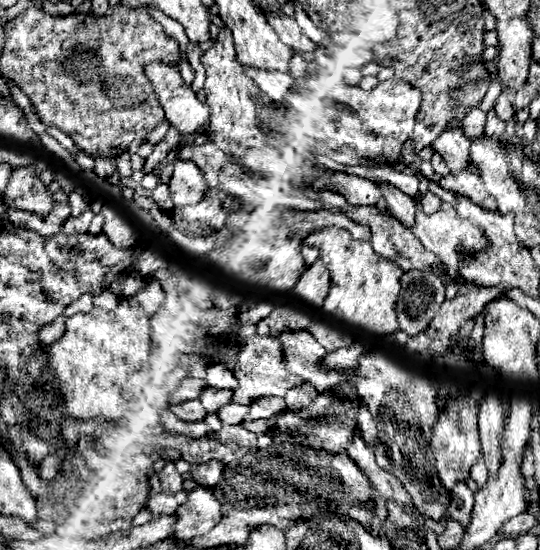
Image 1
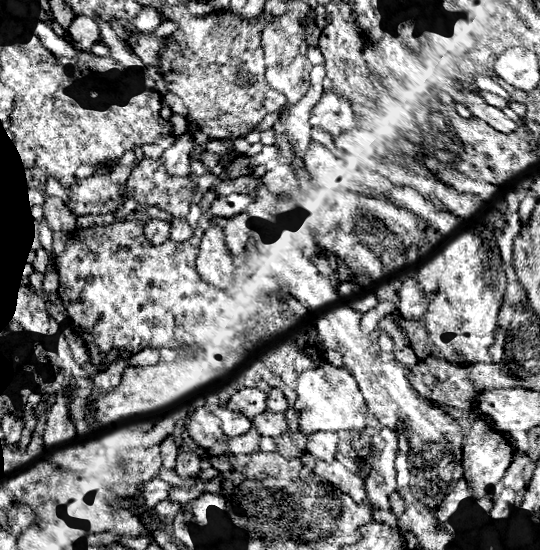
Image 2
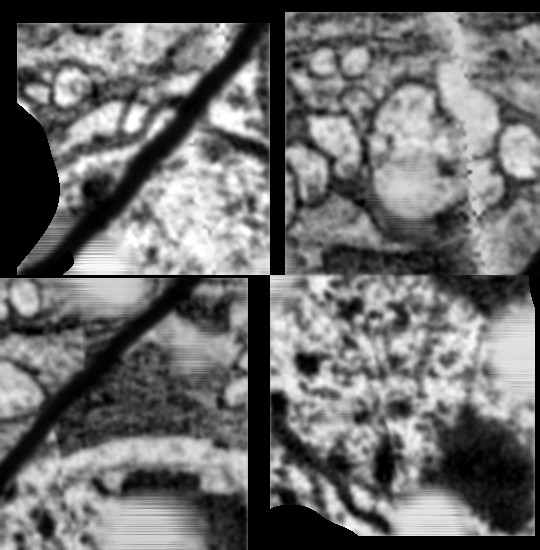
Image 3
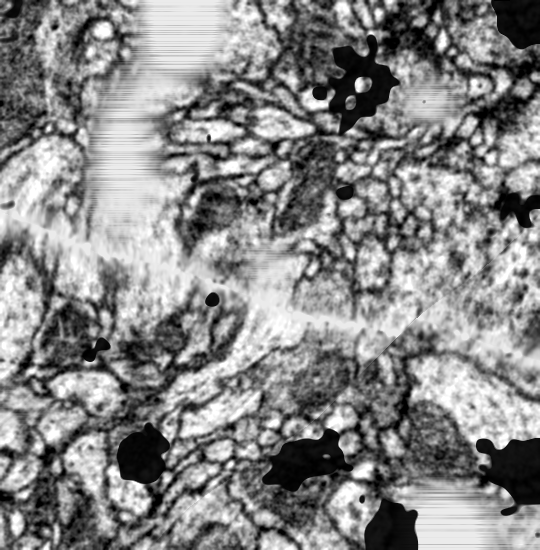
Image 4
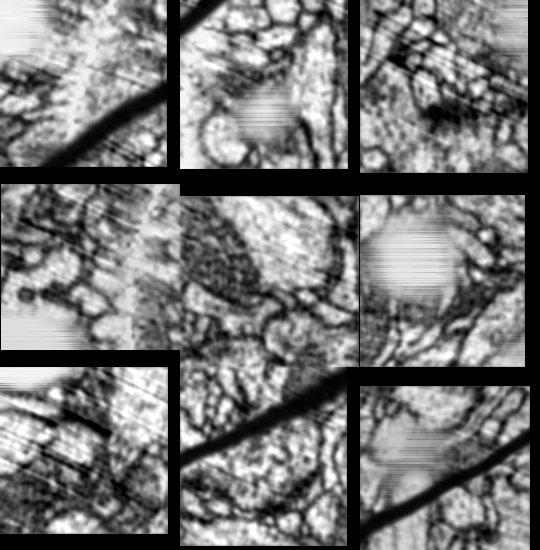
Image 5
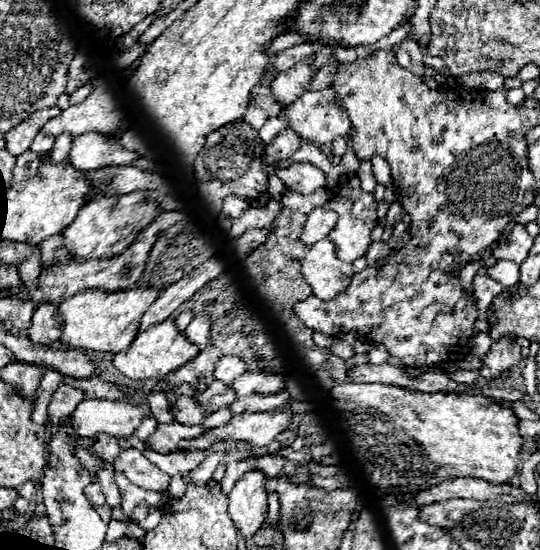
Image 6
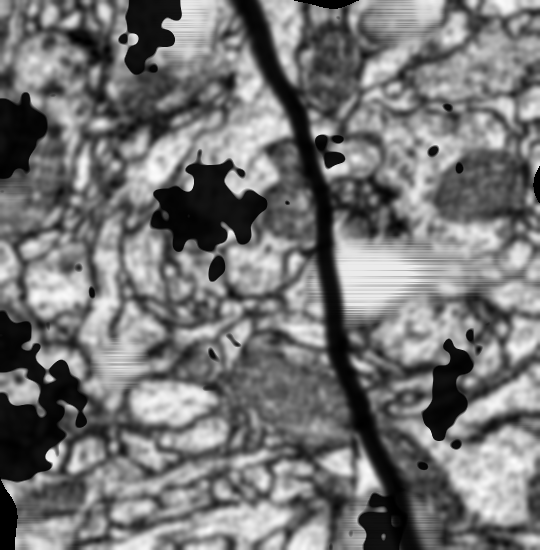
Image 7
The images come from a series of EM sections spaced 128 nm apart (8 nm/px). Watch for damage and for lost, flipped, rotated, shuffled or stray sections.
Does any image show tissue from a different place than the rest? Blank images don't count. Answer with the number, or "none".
3

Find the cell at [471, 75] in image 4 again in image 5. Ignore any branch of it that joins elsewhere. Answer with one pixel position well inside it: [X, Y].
[443, 60]

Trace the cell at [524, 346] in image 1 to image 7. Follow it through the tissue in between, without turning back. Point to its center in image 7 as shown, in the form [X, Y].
[59, 284]

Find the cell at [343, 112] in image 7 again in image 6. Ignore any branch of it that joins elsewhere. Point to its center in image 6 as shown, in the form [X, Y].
[325, 77]

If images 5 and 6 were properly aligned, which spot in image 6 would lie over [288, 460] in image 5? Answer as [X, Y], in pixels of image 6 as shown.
[469, 322]

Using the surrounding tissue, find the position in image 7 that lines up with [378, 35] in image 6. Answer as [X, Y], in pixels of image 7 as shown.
[364, 91]

